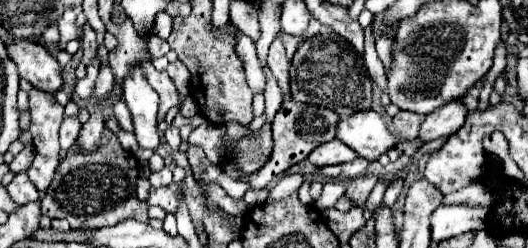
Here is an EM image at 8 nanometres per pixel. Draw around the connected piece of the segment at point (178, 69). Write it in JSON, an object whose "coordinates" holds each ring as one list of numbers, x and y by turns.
{"coordinates":[[176,60,174,64,168,66,166,72,174,80,174,84,176,84,178,92,180,92,180,100,184,100,184,96,190,92,190,72,188,72,188,68,184,66,184,62]]}

